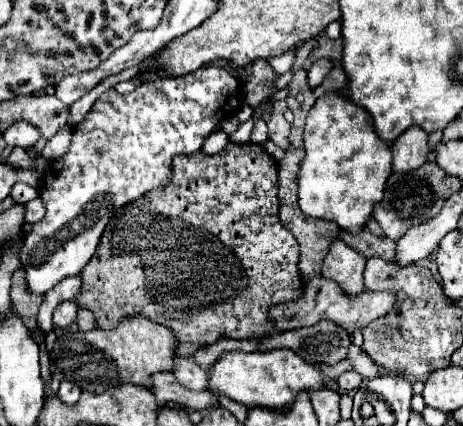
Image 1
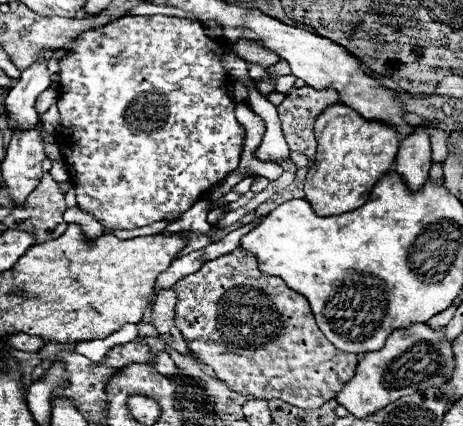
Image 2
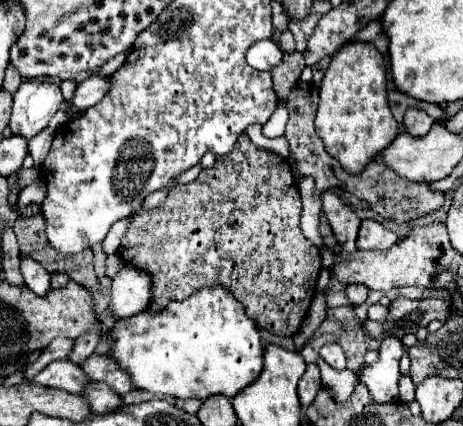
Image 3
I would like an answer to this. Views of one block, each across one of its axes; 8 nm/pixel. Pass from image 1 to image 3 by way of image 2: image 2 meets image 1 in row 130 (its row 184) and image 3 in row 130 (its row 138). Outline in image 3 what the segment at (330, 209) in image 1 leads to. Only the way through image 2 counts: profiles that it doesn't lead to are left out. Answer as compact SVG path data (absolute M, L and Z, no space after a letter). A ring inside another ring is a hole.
M354 42L340 48L320 84L320 106L316 114L316 132L326 152L334 156L350 174L360 174L392 140L400 134L386 98L386 64L374 46Z

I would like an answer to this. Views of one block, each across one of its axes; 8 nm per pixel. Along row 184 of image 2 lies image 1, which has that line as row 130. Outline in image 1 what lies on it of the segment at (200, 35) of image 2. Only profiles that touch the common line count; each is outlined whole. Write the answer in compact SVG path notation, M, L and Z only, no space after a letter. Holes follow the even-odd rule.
M206 66L206 68L200 68L200 70L196 70L196 72L188 74L188 76L180 76L180 78L166 78L166 80L158 80L158 78L156 78L156 80L150 80L150 82L142 82L134 92L130 92L130 94L126 94L126 96L116 94L114 90L104 92L104 94L94 102L92 110L86 114L86 118L84 118L84 122L82 122L82 128L78 128L78 126L74 128L70 152L68 152L66 156L58 158L58 160L52 160L52 162L48 164L48 172L44 172L44 186L42 186L42 190L40 190L40 198L42 198L42 202L44 202L44 206L46 206L46 216L42 218L42 222L36 222L36 224L32 226L32 232L24 236L24 246L20 248L20 264L22 264L22 270L24 270L24 278L26 278L26 288L28 288L28 292L32 292L32 294L44 294L44 292L48 292L50 288L54 288L60 280L64 280L64 278L68 278L68 276L78 276L80 270L84 268L84 264L92 258L92 254L94 254L94 250L96 250L96 246L98 246L98 242L100 242L100 234L104 232L104 226L110 222L112 214L114 214L116 210L120 210L126 202L144 196L146 192L154 190L156 186L166 184L168 178L170 178L170 174L172 174L172 158L174 158L176 154L194 154L194 152L198 152L198 150L202 148L204 138L206 138L208 134L212 134L212 132L218 128L220 120L224 118L226 104L228 104L228 114L232 114L232 112L236 110L238 102L240 102L240 82L238 82L228 70L218 68L218 66Z

